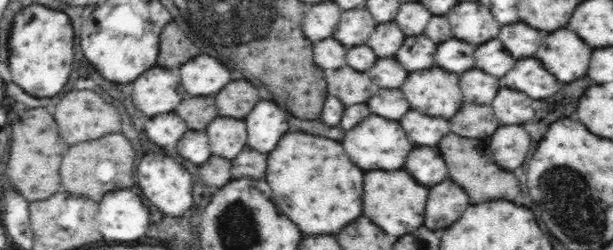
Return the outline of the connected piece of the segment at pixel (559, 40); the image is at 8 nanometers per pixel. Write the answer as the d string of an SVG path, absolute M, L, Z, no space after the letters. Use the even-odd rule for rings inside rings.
M558 29L542 39L536 59L540 59L556 79L570 83L586 75L590 55L592 49L574 31Z

